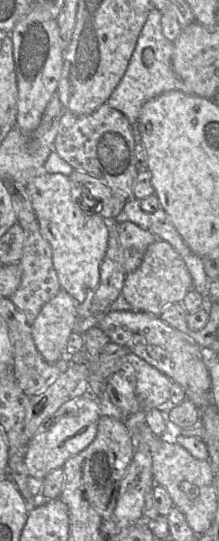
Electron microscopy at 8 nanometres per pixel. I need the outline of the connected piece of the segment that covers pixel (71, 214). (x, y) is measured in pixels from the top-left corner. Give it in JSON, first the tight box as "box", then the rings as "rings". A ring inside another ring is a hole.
{"box":[26,172,109,303],"rings":[[[43,172],[26,185],[43,238],[52,249],[52,261],[61,289],[78,303],[92,299],[100,281],[100,264],[106,254],[109,221],[101,215],[86,214],[74,202],[70,177]]]}

